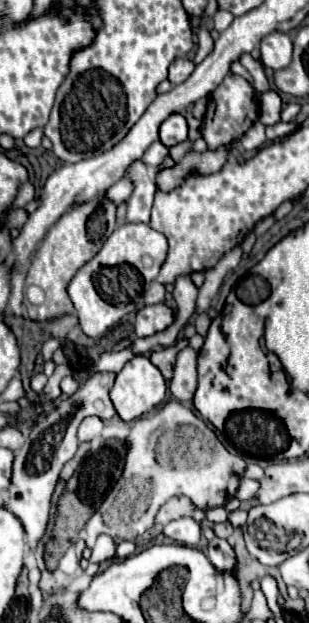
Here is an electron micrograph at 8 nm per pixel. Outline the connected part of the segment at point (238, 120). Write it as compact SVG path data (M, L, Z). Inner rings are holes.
M227 73L221 85L211 93L207 103L207 113L203 117L203 137L209 149L217 149L219 145L229 145L245 135L245 131L257 121L259 117L259 93L251 87L247 79L235 73Z

